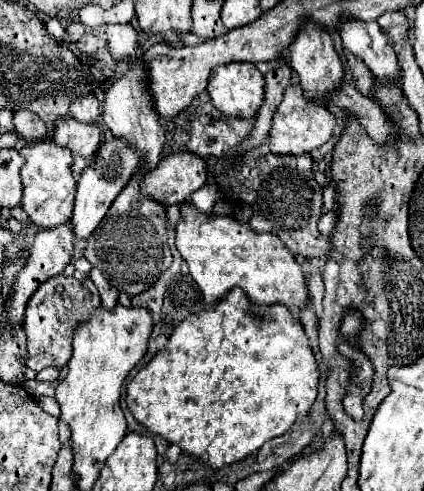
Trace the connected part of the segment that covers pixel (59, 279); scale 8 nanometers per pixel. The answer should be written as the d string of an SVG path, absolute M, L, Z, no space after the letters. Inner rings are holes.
M59 274L43 282L29 298L25 308L25 318L23 318L25 334L27 334L25 364L35 372L49 366L57 370L67 366L71 358L71 340L73 340L75 326L87 320L97 306L101 306L101 298L97 286L89 278L79 282L75 278L65 278L63 274Z

